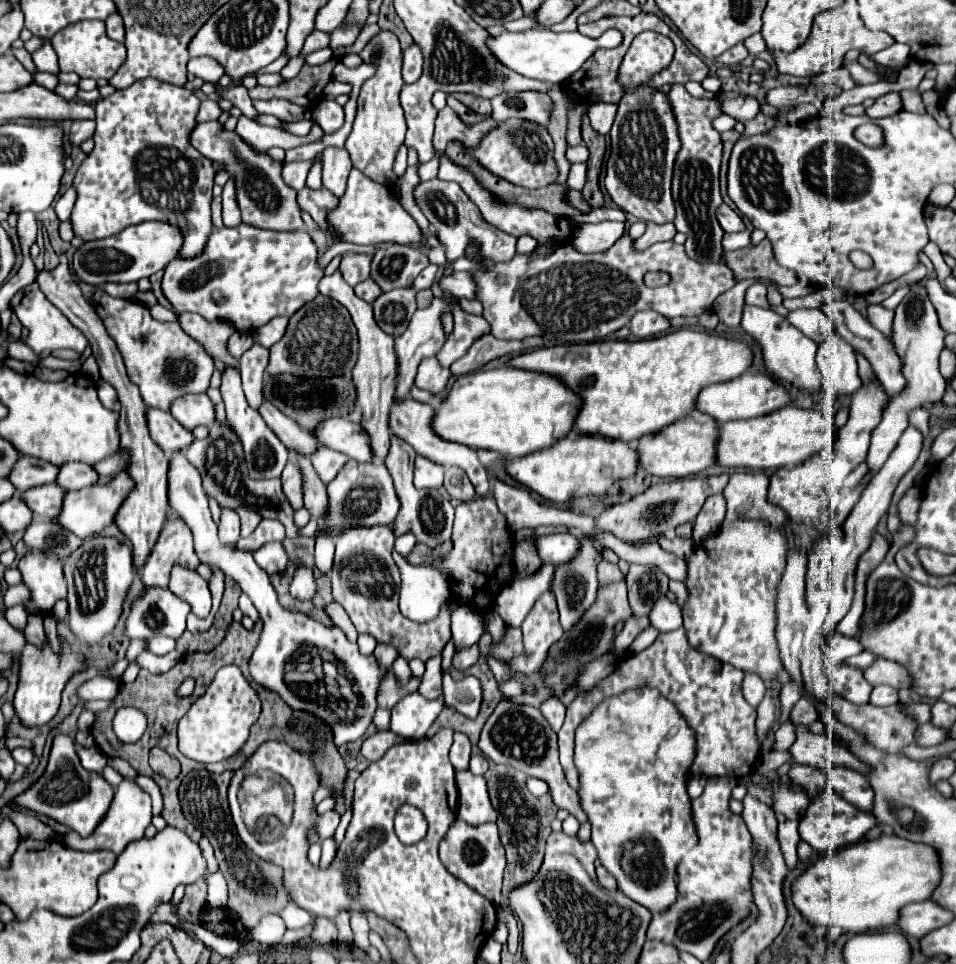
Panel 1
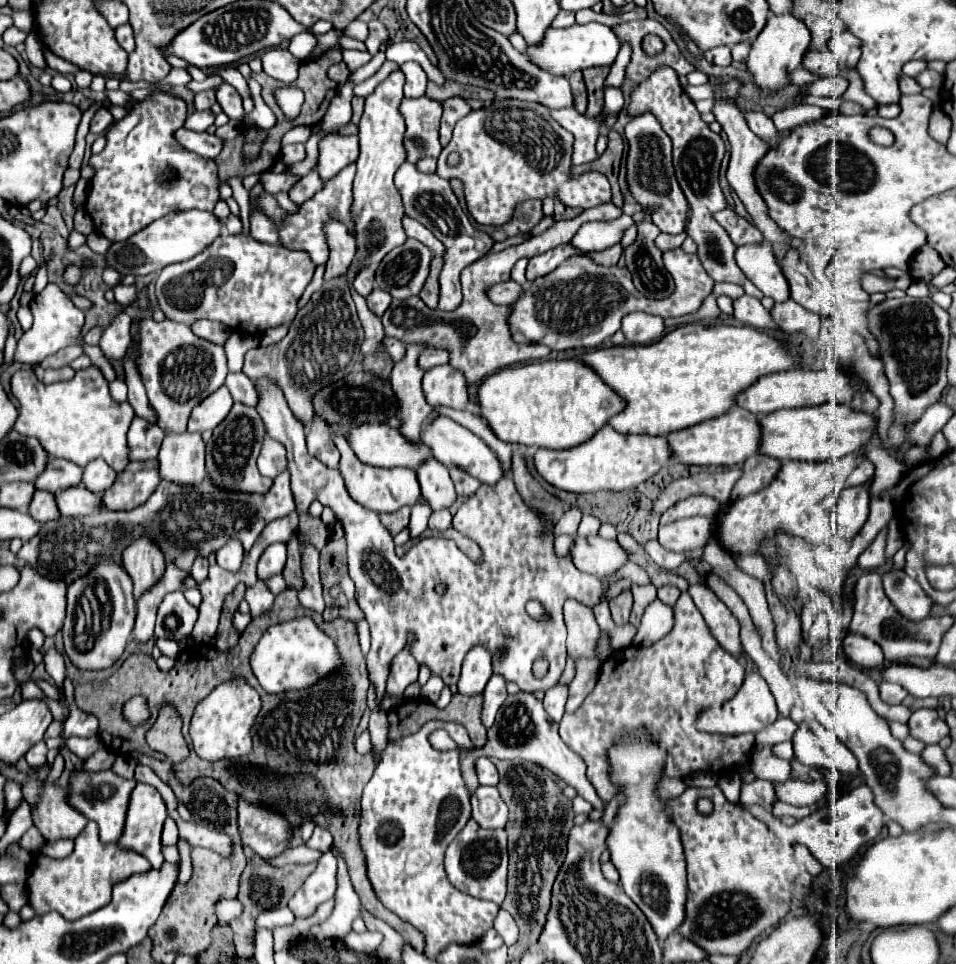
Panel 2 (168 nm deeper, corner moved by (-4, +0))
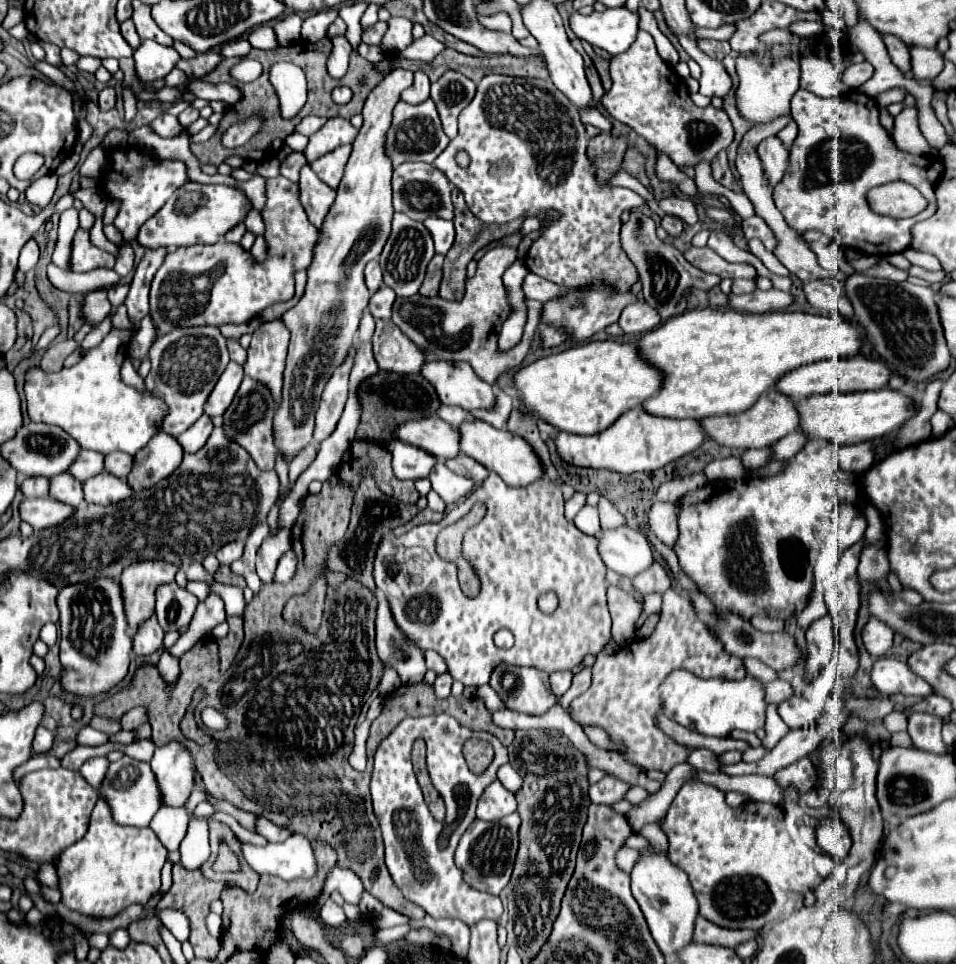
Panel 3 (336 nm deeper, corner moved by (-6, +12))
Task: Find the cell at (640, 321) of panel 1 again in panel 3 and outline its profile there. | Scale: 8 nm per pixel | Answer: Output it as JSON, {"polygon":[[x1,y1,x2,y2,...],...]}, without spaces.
{"polygon":[[639,300,639,302,625,306,625,310,621,312,621,318,619,318,619,326,625,330,625,334,641,336,641,334,647,334,647,332,659,328,661,316,657,314,655,308,645,304,645,300]]}

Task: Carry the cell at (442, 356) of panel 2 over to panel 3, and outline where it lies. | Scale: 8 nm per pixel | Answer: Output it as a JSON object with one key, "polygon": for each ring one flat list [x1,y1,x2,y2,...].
{"polygon":[[377,320,373,334,373,354,381,370,413,374,425,364,423,350,413,344,391,320]]}

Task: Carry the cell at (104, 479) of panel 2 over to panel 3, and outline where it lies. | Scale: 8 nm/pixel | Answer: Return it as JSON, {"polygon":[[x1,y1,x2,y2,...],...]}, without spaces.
{"polygon":[[111,452,105,456,105,472,117,478,125,478,131,472,131,466,133,466,133,456,125,452]]}

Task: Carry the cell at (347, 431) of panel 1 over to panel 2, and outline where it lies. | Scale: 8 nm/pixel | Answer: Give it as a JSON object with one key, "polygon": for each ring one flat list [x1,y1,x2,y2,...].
{"polygon":[[361,424,349,436,355,456,369,466,407,466,419,468,423,460,431,460,431,448,423,442,411,444,399,430,387,424]]}

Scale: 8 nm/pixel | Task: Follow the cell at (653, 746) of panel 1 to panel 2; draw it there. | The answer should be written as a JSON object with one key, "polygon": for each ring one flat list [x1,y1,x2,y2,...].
{"polygon":[[639,732,633,734,633,740,627,736,623,742,625,744,609,750,609,764,611,778,615,784,623,786,627,804,615,818,607,838,607,848,611,852,613,864,621,874,621,886,625,894,641,908,659,942,663,942,679,928,679,924,683,924,687,900,685,856,679,830,667,816,665,802,655,796,667,754,659,746,649,744,645,738,639,738]]}

